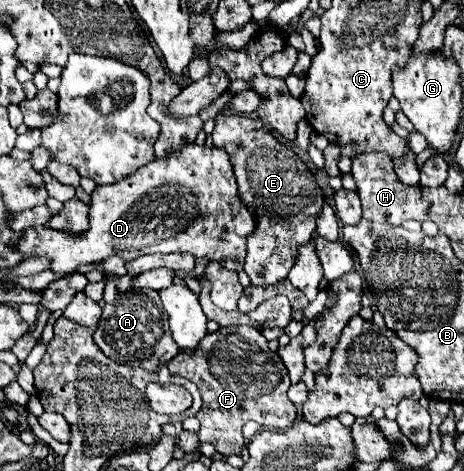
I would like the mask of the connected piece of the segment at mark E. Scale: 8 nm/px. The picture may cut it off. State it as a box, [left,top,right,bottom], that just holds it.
[214,112,324,284]

